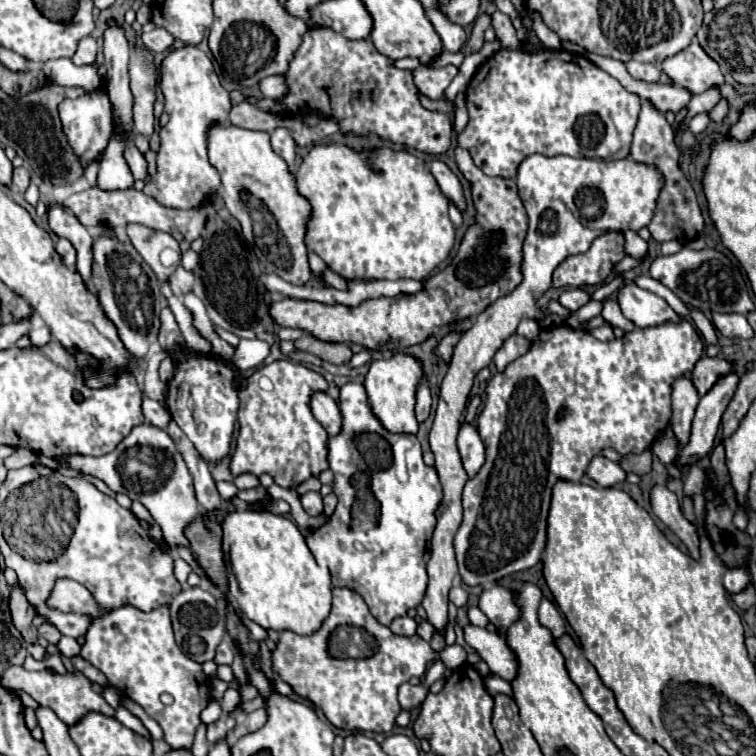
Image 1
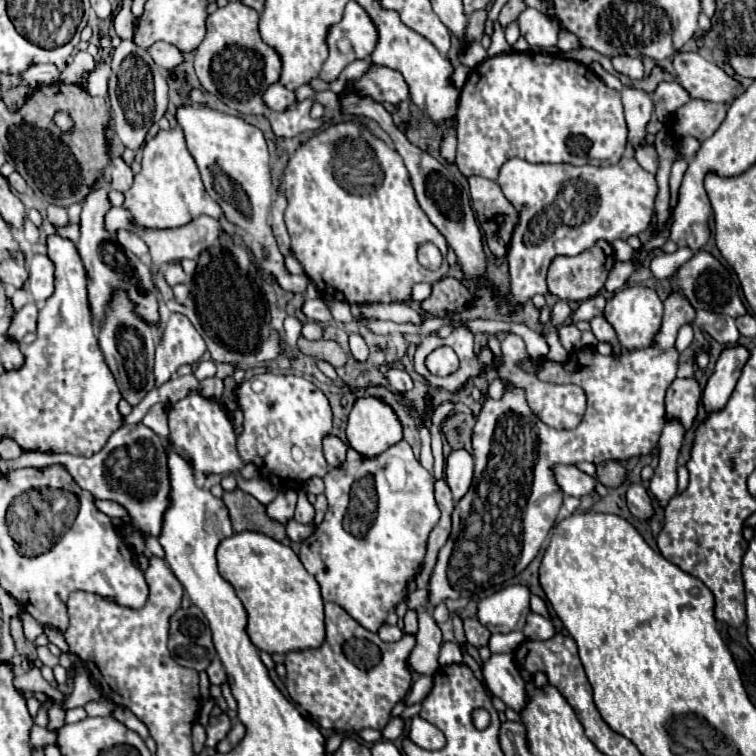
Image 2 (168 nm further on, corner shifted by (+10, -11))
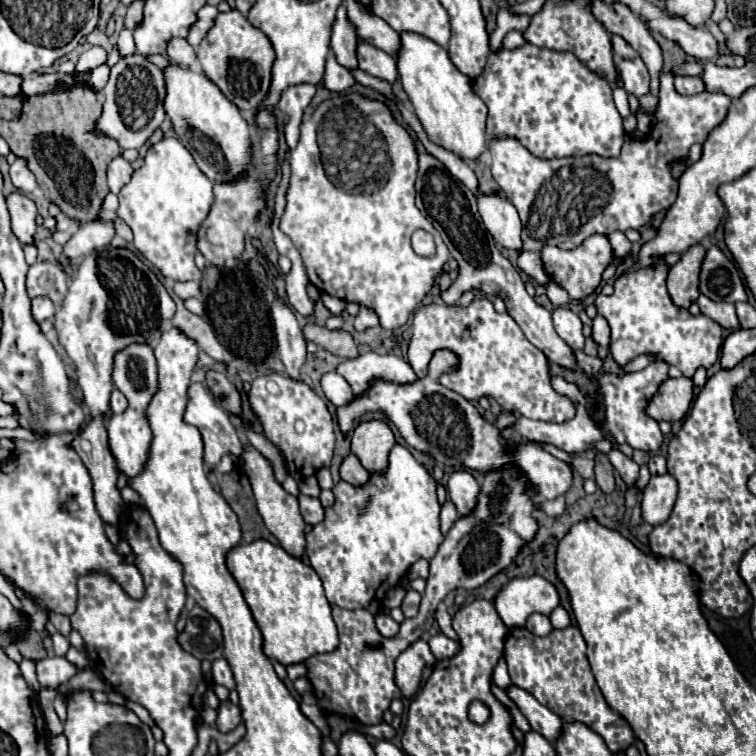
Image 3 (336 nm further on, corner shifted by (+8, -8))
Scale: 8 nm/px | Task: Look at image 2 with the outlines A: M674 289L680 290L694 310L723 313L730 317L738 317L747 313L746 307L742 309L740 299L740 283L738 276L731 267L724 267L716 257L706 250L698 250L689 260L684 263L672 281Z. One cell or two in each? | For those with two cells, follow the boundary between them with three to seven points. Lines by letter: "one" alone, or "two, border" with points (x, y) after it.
A: one

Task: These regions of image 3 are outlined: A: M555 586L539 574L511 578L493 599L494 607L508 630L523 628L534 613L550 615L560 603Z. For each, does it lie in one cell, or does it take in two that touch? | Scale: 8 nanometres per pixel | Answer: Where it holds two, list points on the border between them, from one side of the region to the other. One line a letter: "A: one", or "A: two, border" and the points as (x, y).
A: one

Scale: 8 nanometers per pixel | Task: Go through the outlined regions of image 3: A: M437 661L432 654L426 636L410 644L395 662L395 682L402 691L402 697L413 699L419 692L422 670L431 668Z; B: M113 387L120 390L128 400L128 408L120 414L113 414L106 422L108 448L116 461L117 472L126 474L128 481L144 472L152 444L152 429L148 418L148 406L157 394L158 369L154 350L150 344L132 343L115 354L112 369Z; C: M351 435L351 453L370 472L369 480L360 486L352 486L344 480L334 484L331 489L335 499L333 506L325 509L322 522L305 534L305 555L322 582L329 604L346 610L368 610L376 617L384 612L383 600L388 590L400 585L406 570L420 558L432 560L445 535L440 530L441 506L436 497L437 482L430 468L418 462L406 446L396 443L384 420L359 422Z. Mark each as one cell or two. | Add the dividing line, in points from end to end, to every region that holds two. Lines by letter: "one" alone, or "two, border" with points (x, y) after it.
A: one
B: one
C: two, border (397, 443), (388, 452), (385, 469), (370, 473)

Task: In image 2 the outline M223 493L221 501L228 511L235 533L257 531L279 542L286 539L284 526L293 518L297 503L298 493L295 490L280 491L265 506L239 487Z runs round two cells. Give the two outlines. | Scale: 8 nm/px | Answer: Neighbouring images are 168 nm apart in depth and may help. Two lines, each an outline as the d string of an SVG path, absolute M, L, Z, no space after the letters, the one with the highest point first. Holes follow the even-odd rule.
M236 487L233 491L224 491L221 501L224 503L235 533L257 531L276 541L286 539L286 529L266 514L265 506L258 499Z
M295 490L280 491L276 498L265 505L266 514L270 519L286 526L289 519L293 518L297 503Z

